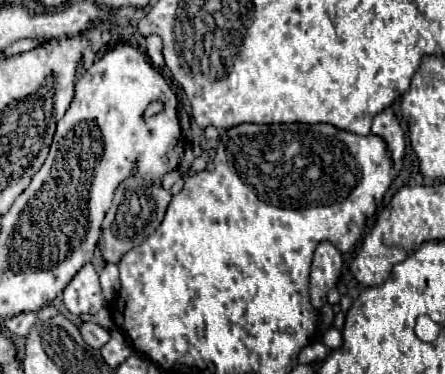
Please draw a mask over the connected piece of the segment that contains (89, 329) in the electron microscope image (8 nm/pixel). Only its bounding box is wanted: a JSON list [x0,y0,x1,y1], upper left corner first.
[79,322,111,350]

